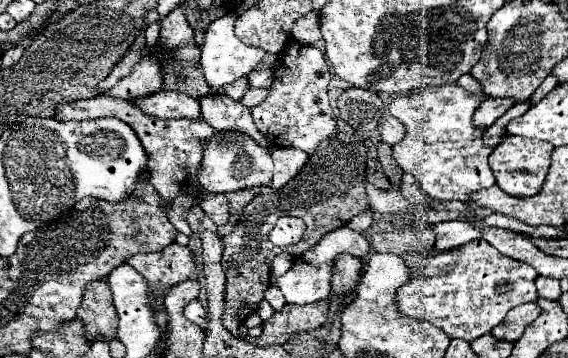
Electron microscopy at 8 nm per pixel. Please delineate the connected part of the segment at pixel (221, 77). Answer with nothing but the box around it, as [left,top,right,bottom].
[200,16,266,88]

